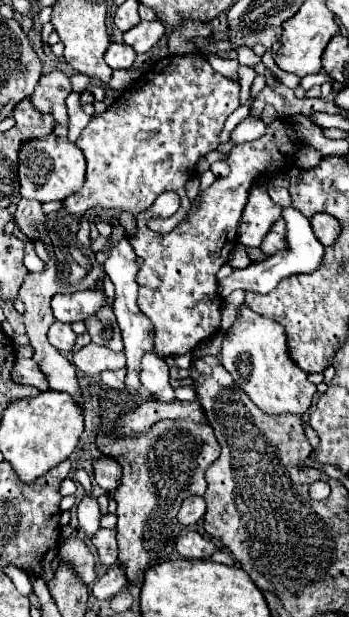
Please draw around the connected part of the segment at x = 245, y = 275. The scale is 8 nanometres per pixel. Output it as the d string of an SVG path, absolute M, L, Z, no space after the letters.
M288 207L282 211L282 217L286 221L286 227L288 227L288 233L286 233L286 249L280 251L278 255L272 255L272 257L266 257L266 261L262 263L252 263L248 265L246 269L234 269L234 273L226 279L220 281L218 285L218 293L226 299L234 289L246 289L246 291L256 291L256 293L270 293L278 281L282 277L288 277L288 275L298 275L298 273L312 273L316 271L322 263L324 263L324 253L326 253L326 247L316 239L314 231L312 231L312 225L308 221L308 217L304 217L298 209L294 207Z

